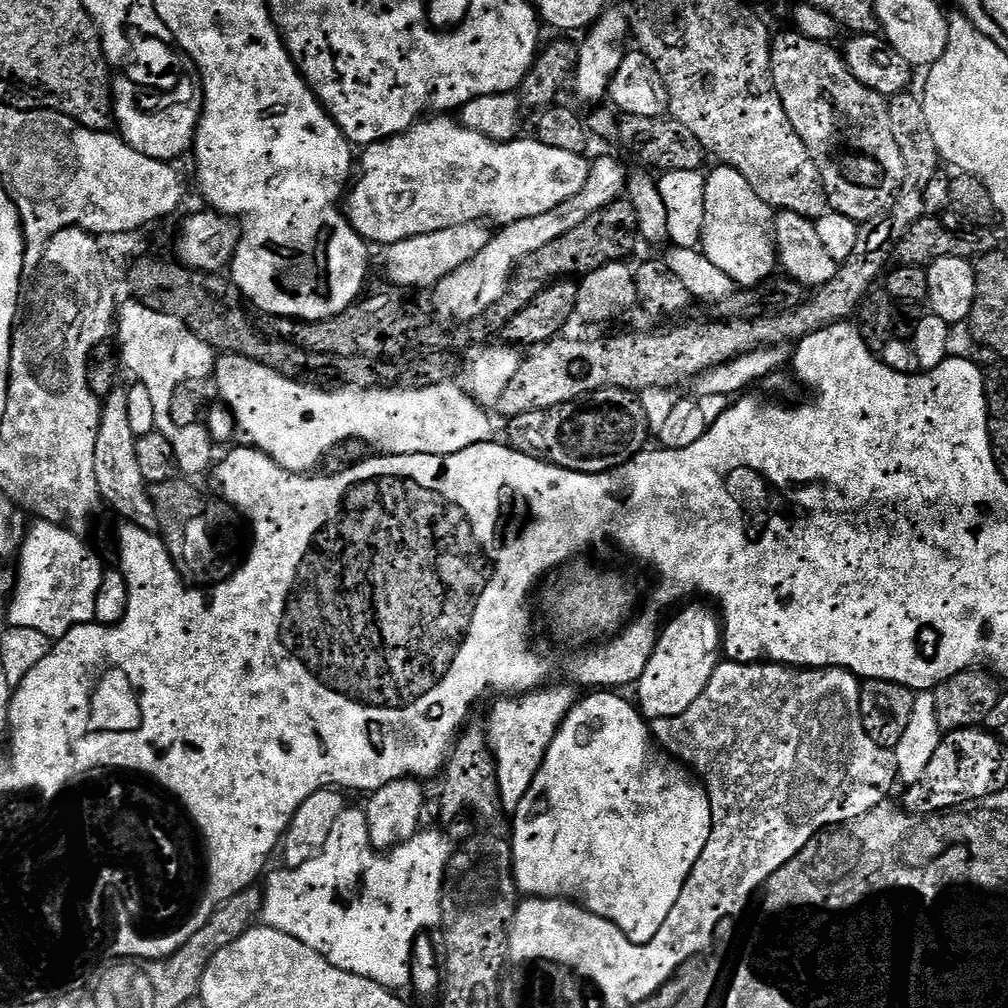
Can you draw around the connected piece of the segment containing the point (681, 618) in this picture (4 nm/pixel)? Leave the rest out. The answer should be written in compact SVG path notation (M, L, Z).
M692 604L682 609L657 635L650 662L646 662L646 670L642 670L634 685L638 707L649 721L670 718L690 710L706 690L717 664L722 660L722 624L713 616L706 609Z

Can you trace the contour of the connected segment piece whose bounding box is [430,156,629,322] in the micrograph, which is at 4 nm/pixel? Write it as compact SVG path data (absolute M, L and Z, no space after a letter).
M600 156L595 161L591 161L588 169L588 177L586 178L586 186L582 186L582 190L578 194L574 194L574 198L566 198L566 202L562 202L562 206L554 206L554 210L546 210L546 214L538 214L534 218L522 218L515 220L513 224L503 225L499 229L500 232L491 237L488 245L477 254L468 264L462 265L458 270L454 270L439 280L431 289L430 295L436 302L437 306L455 322L471 322L477 320L478 317L484 315L484 311L490 306L494 306L494 302L504 293L504 288L512 279L512 273L516 267L527 258L530 254L534 254L534 250L542 250L542 246L546 246L550 242L554 242L554 238L562 238L562 234L566 234L570 230L574 230L576 226L582 226L582 222L586 222L586 218L590 218L590 214L594 214L598 210L602 210L606 206L613 204L615 200L621 199L625 195L628 186L629 173L624 172L624 168L612 156Z

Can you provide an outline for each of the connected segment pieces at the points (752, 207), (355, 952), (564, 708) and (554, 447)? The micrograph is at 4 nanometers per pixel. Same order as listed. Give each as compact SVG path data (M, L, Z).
M716 166L716 169L711 173L707 173L704 182L704 233L700 239L702 251L706 258L710 258L710 262L714 262L714 266L718 266L718 270L722 270L725 274L730 274L730 278L741 289L752 290L757 286L771 281L773 279L772 271L777 271L778 268L778 253L776 250L776 218L774 209L766 202L762 202L762 198L754 190L754 186L750 186L750 182L746 182L746 178L742 178L742 174L738 174L738 170L727 166Z
M348 806L345 807L344 812L338 818L338 822L334 822L334 830L330 830L330 838L326 838L324 849L314 858L310 858L310 862L306 862L297 868L284 866L281 867L281 872L269 871L267 873L262 884L264 904L261 906L259 919L265 928L282 930L282 934L290 934L290 938L298 938L298 942L306 942L306 946L310 946L310 950L318 950L318 954L322 954L322 958L326 958L326 962L338 966L338 970L346 970L350 974L370 978L370 982L378 982L378 986L389 990L401 990L400 988L404 987L407 989L411 985L411 958L415 940L425 930L432 930L428 928L439 929L441 927L440 915L442 914L444 878L448 875L448 864L453 855L454 847L452 848L451 842L442 833L427 832L427 830L417 832L414 838L410 838L405 844L400 844L396 848L385 852L377 850L372 845L372 839L370 838L367 811L363 807L352 808L352 806Z
M570 687L546 689L525 692L515 698L497 699L500 701L492 708L492 721L486 724L486 731L492 755L496 758L496 778L500 781L501 797L519 798L530 790L530 782L534 782L534 774L544 761L550 742L554 742L556 731L575 704L576 694Z
M603 388L597 392L586 392L576 400L559 404L546 410L534 410L521 416L511 417L507 439L511 447L527 456L538 456L549 464L575 472L609 472L611 468L622 466L645 451L644 444L650 439L646 410L642 406L639 395L621 388Z

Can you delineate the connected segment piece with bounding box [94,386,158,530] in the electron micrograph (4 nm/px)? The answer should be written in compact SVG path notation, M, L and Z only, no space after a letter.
M117 386L103 401L100 410L98 443L94 446L94 478L98 478L101 501L107 507L109 504L121 516L121 521L152 530L152 527L157 527L158 513L149 485L142 478L142 469L138 466L136 438L134 430L130 430L127 391Z

